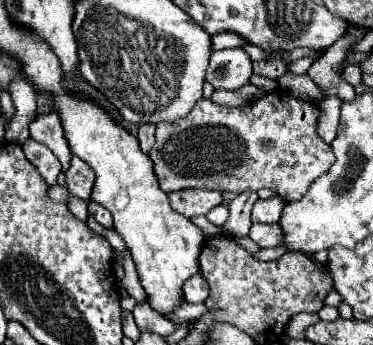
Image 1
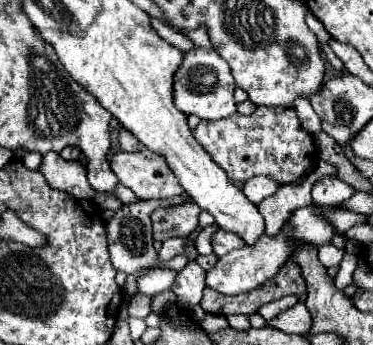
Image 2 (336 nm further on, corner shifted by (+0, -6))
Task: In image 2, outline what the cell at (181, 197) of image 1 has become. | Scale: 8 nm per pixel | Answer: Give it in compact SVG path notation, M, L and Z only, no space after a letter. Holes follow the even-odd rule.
M184 201L182 205L156 209L152 213L152 229L156 241L166 241L170 237L186 237L198 229L200 207L194 201Z

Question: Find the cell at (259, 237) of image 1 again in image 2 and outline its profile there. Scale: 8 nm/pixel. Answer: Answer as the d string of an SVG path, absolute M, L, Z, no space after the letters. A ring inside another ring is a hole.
M222 229L218 233L214 233L214 237L212 237L212 247L214 247L214 253L218 257L224 257L226 253L240 249L244 245L246 243L236 233L228 233L228 231L222 231Z

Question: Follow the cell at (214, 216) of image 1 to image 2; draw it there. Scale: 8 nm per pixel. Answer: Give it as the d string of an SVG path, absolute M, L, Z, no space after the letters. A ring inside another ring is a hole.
M216 223L204 227L196 238L196 249L200 255L210 255L212 253L211 237L219 229Z

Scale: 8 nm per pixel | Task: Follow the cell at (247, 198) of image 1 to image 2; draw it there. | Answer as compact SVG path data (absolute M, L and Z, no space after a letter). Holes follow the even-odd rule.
M254 177L254 179L250 179L250 181L244 183L244 193L248 195L248 199L250 199L252 203L258 205L262 199L274 195L274 193L276 193L276 187L278 187L278 185L274 185L272 179Z

